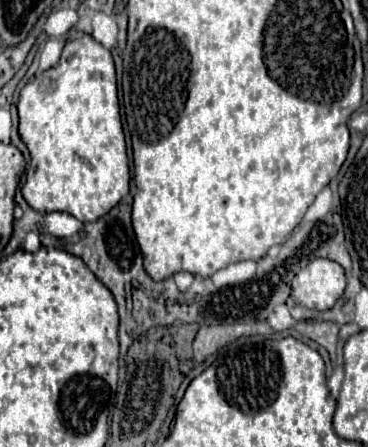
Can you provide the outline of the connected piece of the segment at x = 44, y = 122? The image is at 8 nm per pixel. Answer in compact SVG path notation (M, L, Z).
M90 35L66 41L60 63L44 71L40 77L30 81L20 91L18 129L32 159L26 171L26 183L22 187L22 195L34 211L40 213L64 211L74 215L82 223L96 221L98 217L106 215L114 205L118 205L118 201L124 195L128 195L130 169L118 111L120 107L116 95L116 71L112 55Z

